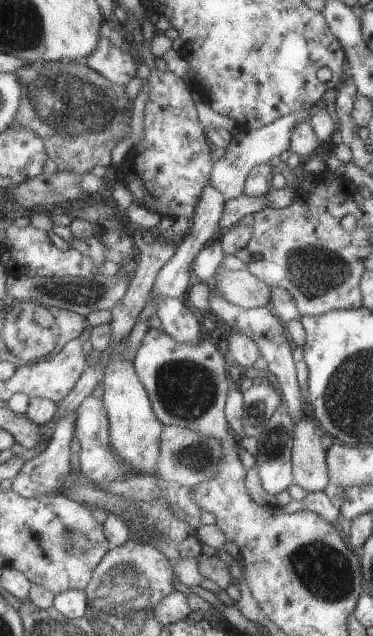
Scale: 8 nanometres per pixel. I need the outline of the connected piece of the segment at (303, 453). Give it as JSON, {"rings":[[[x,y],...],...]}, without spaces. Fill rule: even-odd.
{"rings":[[[304,411],[302,417],[293,422],[290,463],[293,483],[308,493],[318,493],[325,490],[330,480],[326,451],[321,446],[320,434],[315,434],[319,427],[311,419]]]}

